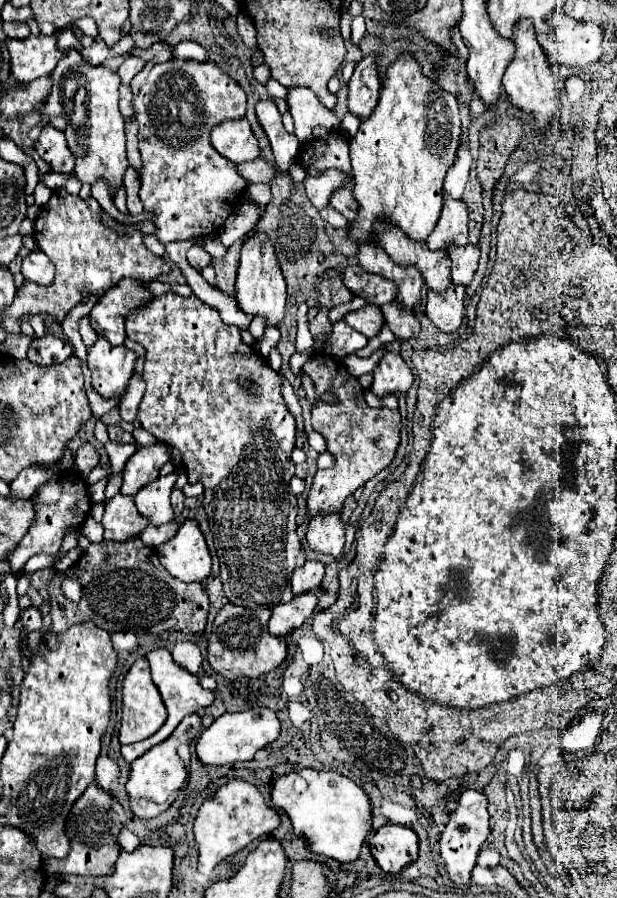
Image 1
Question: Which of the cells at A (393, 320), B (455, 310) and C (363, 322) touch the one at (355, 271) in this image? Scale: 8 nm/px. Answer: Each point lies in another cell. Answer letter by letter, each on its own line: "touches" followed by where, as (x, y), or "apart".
A: touches (387, 303)
B: apart
C: touches (374, 304)

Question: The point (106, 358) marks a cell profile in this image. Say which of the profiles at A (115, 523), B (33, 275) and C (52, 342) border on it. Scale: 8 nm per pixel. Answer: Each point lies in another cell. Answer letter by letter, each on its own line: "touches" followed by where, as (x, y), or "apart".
A: apart
B: apart
C: apart

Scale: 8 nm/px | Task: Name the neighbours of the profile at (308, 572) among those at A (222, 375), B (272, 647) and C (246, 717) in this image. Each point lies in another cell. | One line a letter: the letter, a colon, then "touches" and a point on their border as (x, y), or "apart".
A: touches (291, 577)
B: apart
C: apart

